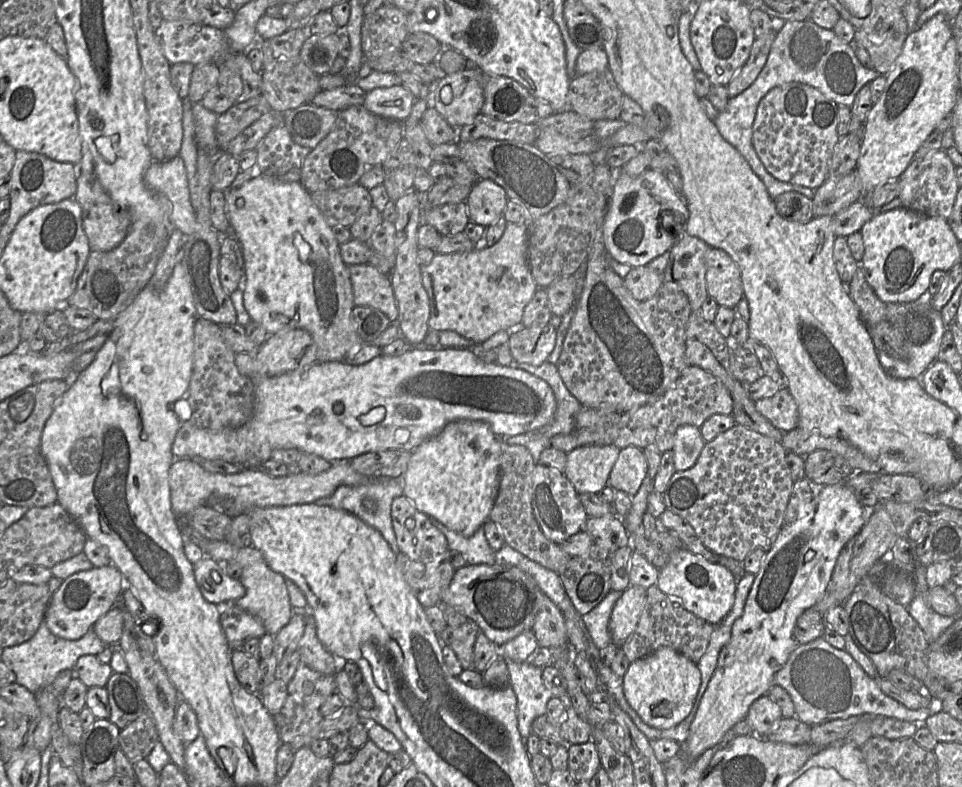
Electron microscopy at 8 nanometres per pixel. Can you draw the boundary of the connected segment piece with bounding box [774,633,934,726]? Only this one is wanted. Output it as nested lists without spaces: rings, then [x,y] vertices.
[[[849,633],[844,638],[844,649],[833,647],[823,637],[807,644],[797,645],[785,665],[775,674],[774,683],[785,689],[792,699],[796,712],[795,717],[810,726],[835,719],[847,719],[861,715],[881,715],[915,724],[924,724],[934,710],[934,705],[930,708],[911,710],[897,700],[887,696],[878,686],[878,672],[871,659],[859,650]]]

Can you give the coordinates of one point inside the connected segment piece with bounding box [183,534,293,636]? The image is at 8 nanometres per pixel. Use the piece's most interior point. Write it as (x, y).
(266, 596)

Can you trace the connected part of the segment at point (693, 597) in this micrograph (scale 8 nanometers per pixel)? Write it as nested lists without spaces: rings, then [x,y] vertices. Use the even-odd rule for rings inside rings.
[[[683,548],[670,554],[666,565],[659,569],[657,580],[657,586],[663,593],[678,600],[686,610],[713,625],[719,625],[731,611],[735,602],[737,583],[735,576],[725,566],[710,562]]]

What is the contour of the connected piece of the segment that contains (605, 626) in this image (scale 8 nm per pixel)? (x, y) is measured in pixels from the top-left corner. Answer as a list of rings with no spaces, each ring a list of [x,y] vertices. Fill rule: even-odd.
[[[611,590],[595,608],[582,616],[584,626],[599,650],[611,642],[609,621],[612,610],[622,593],[623,591]]]

